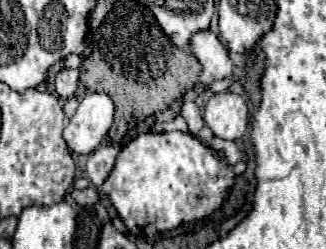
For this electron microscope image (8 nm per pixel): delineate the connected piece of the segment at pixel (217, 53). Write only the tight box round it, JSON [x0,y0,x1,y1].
[191,30,233,86]

